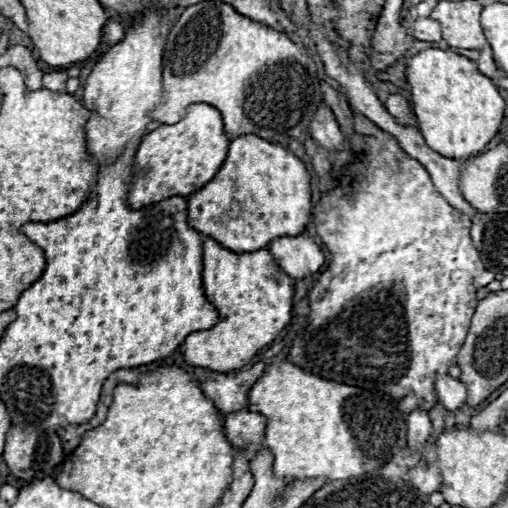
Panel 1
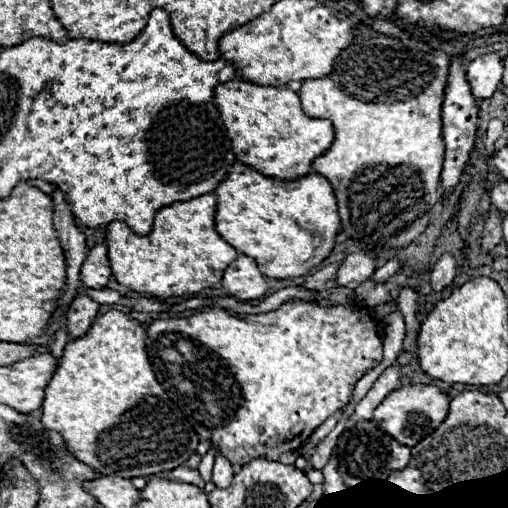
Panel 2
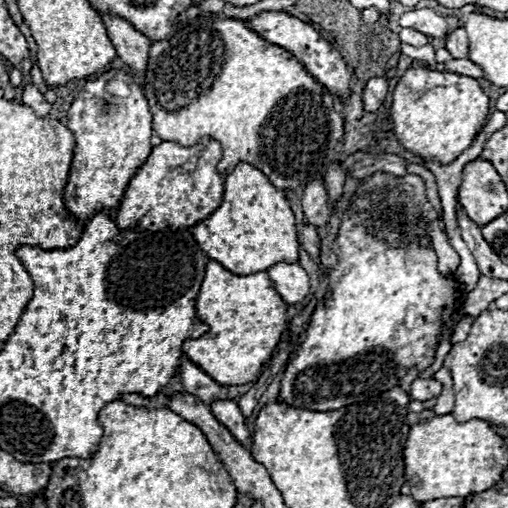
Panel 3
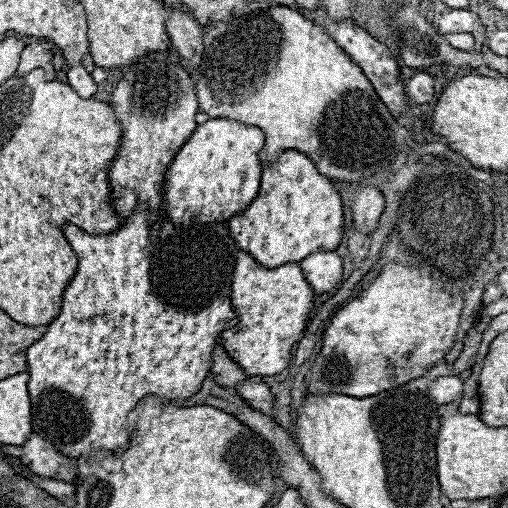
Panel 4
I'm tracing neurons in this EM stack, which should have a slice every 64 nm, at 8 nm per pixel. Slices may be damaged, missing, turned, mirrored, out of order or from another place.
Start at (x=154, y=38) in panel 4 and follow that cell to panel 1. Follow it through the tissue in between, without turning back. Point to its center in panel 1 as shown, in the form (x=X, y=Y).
(x=64, y=19)

